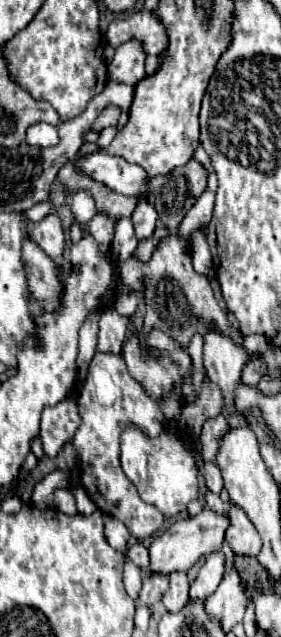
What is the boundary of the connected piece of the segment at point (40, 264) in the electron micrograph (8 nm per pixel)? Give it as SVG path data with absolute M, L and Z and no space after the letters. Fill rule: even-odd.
M27 238L23 244L23 262L33 298L43 310L59 310L59 294L63 294L59 270L31 238Z

